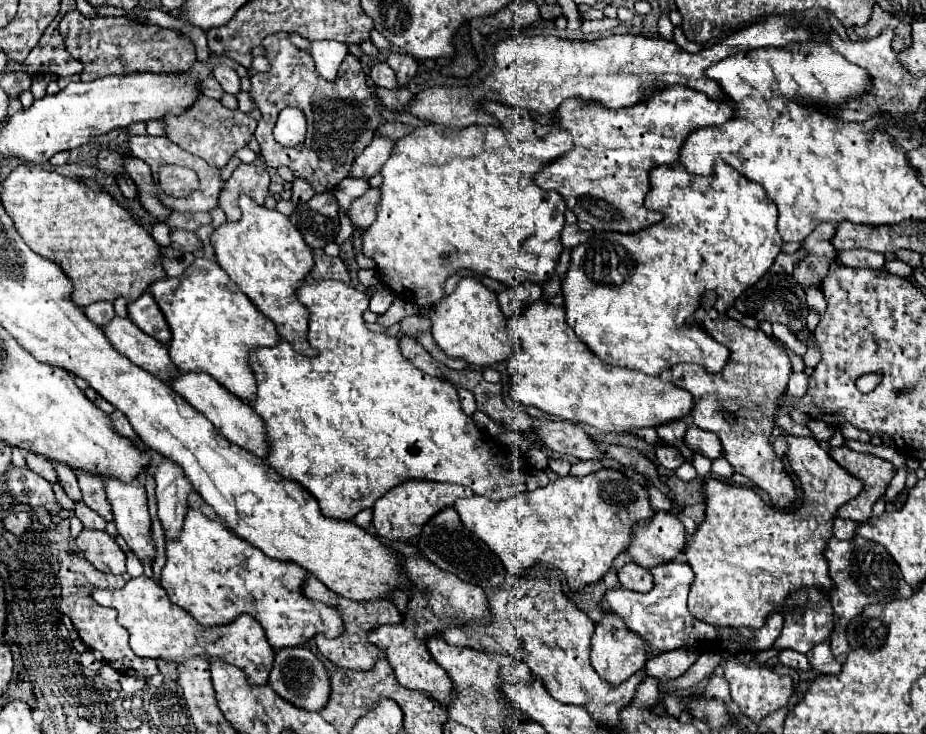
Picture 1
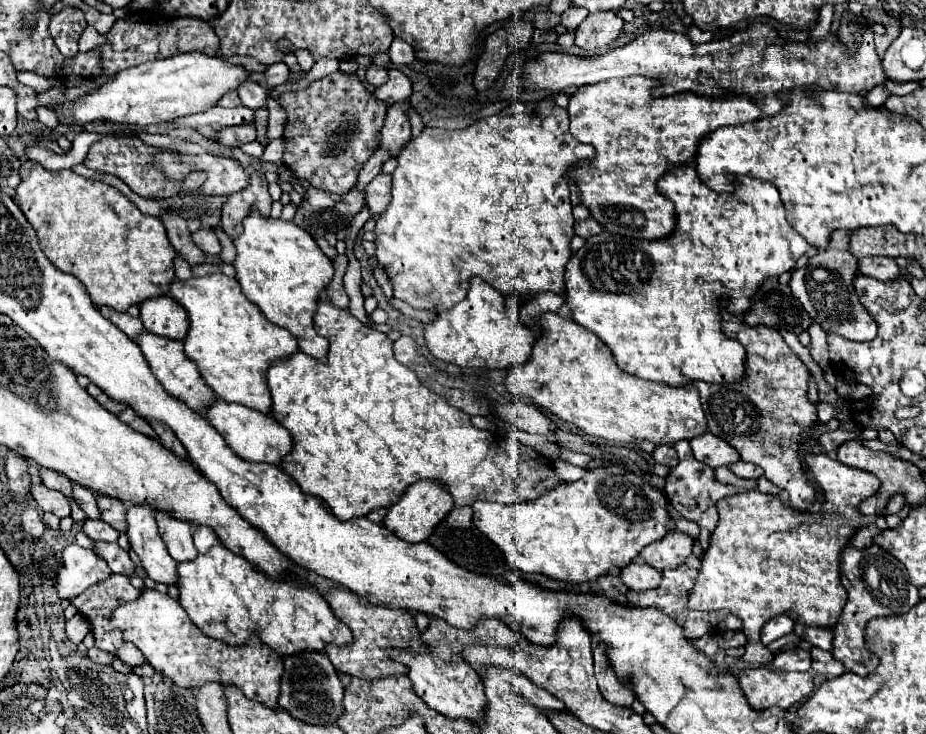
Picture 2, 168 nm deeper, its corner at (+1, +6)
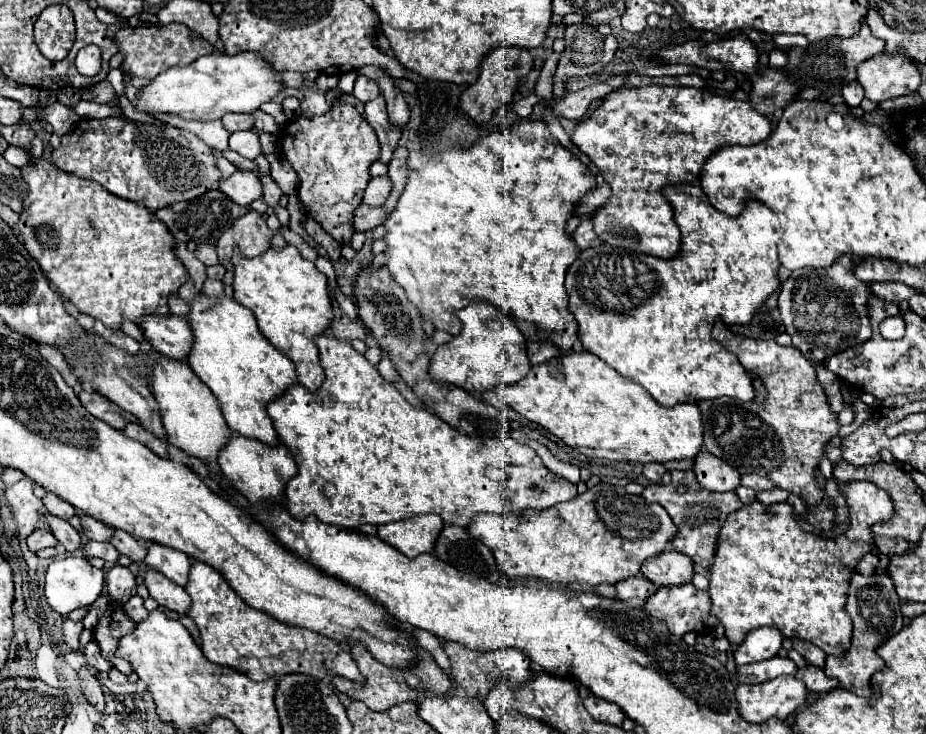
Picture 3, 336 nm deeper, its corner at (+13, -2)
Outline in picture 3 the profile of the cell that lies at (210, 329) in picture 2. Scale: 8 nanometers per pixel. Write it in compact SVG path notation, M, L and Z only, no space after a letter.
M199 294L189 306L191 312L187 318L191 320L195 344L187 364L217 396L229 428L241 436L261 440L267 446L281 444L277 432L271 428L267 404L283 396L285 390L297 382L293 362L269 344L259 332L251 310L237 304L233 298L209 298Z

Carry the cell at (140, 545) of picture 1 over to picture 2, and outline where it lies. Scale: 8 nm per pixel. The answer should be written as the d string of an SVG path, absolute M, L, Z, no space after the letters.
M125 502L125 520L127 520L127 538L131 548L137 552L145 572L151 580L159 584L175 584L175 560L169 556L165 542L159 536L153 508L147 504Z

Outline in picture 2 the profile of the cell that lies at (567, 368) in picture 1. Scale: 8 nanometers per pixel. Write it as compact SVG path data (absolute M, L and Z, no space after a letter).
M555 312L541 314L537 324L541 336L533 344L531 358L509 370L507 390L511 394L531 398L537 406L575 424L589 436L619 444L635 440L675 444L707 430L699 394L691 384L673 388L625 374L613 362L609 348L593 332Z

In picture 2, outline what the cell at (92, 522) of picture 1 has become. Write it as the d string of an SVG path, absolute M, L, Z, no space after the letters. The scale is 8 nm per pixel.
M85 518L83 522L83 530L91 540L103 540L103 542L117 542L119 532L115 528L111 528L107 522L103 520L91 520Z

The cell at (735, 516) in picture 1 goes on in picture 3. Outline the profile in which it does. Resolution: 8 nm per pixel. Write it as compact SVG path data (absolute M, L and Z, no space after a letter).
M851 482L847 484L845 492L847 504L853 514L851 528L847 534L835 538L835 540L823 540L819 536L807 536L811 532L804 532L795 520L795 510L785 504L775 504L769 510L777 512L777 522L783 522L783 527L777 528L771 522L771 512L761 502L753 502L749 506L743 506L741 510L729 514L725 520L725 526L721 528L721 538L715 554L715 562L711 568L711 586L709 594L713 600L711 614L719 618L725 626L725 636L731 644L741 644L753 628L759 626L775 626L781 630L783 638L801 638L807 642L813 642L827 654L843 656L849 652L851 636L853 636L853 622L849 614L845 612L845 602L849 596L849 582L851 574L855 572L859 560L871 552L875 546L875 536L871 532L871 526L875 522L889 522L895 514L893 500L889 494L871 482Z

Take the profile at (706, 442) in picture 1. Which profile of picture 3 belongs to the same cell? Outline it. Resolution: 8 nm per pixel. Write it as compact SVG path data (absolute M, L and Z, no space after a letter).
M699 454L695 458L695 474L701 486L715 492L727 492L735 490L741 484L741 474L733 470L727 462L721 462L719 458L713 458L713 454Z

